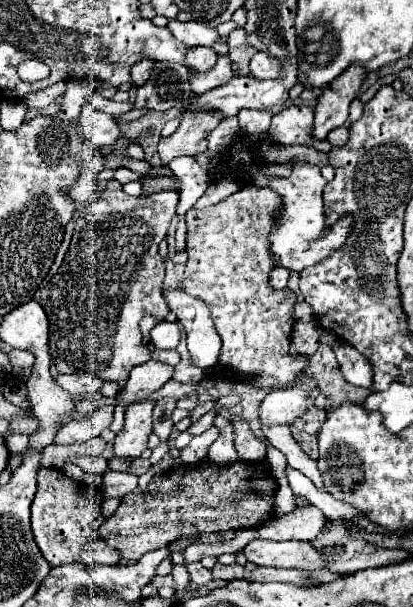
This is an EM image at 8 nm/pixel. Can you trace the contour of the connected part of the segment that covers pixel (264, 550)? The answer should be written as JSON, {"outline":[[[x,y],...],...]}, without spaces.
{"outline":[[[251,540],[243,554],[249,562],[257,566],[275,566],[275,568],[305,568],[319,570],[323,568],[321,556],[307,542],[287,540],[287,542],[271,542],[271,540]]]}

